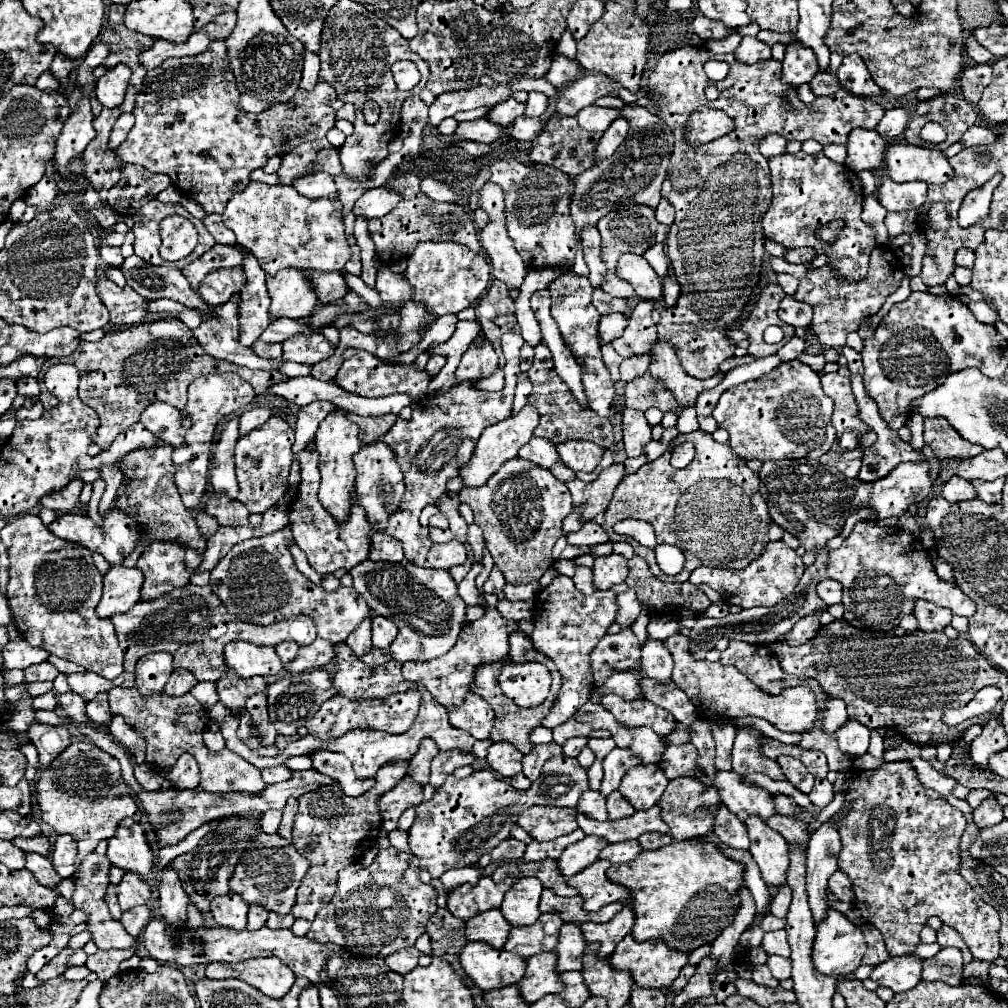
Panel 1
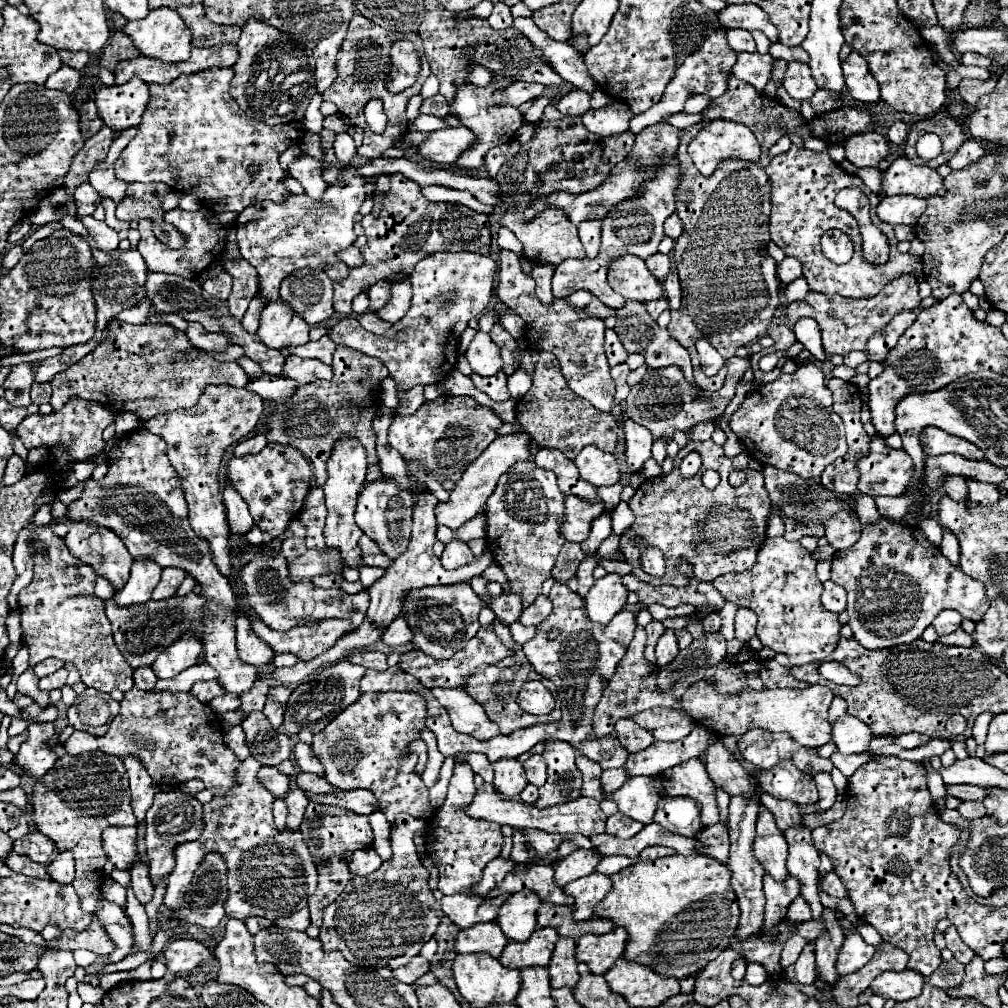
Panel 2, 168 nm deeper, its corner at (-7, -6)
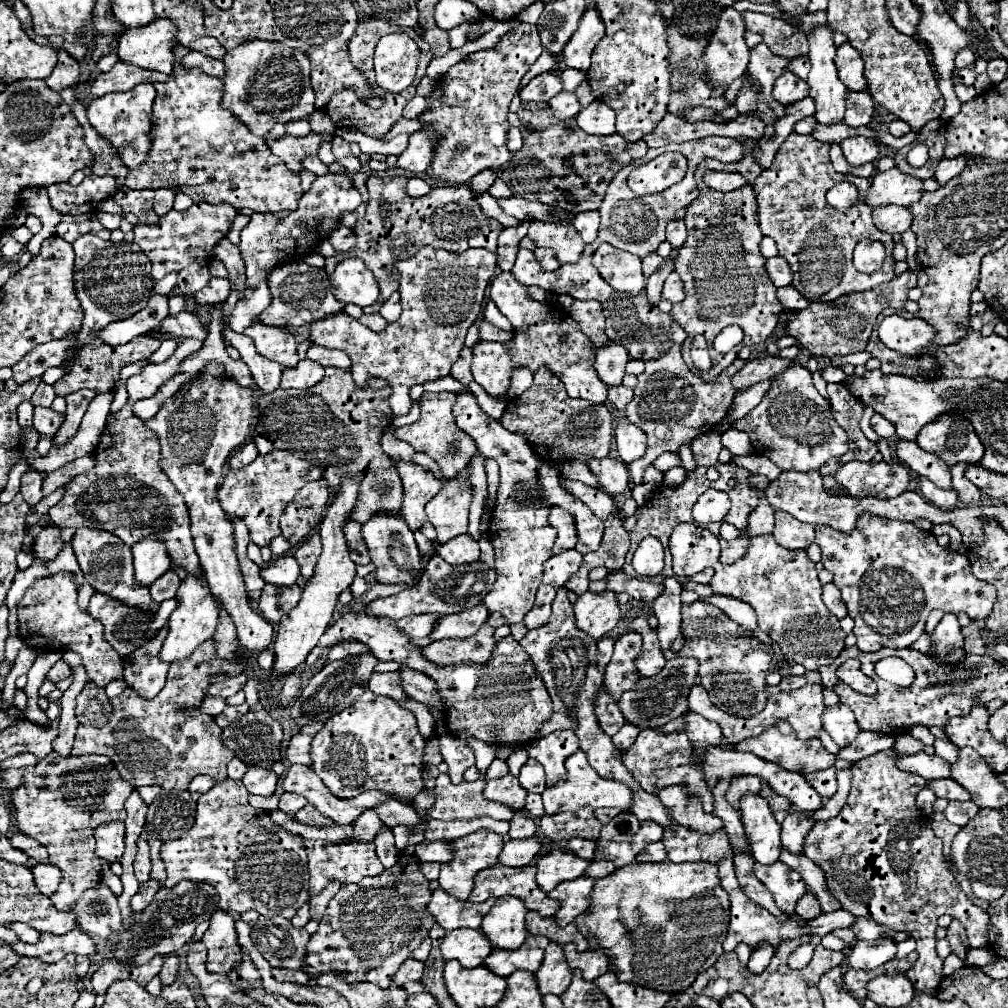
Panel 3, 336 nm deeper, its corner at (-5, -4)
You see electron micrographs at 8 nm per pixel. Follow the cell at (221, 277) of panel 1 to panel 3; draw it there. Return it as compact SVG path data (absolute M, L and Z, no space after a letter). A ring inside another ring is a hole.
M211 278L203 290L195 294L197 304L219 304L227 300L231 292L231 284L227 278Z

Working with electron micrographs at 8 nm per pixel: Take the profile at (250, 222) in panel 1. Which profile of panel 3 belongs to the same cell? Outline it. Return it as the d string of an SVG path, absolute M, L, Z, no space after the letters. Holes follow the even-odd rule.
M335 136L331 146L333 146L333 154L337 156L337 162L343 164L347 168L347 172L351 172L351 174L319 176L311 184L311 190L305 192L303 198L299 200L299 208L295 212L291 212L287 218L271 218L271 214L253 214L249 226L241 230L239 250L241 250L243 262L247 266L247 288L243 292L243 298L235 304L233 312L227 318L227 326L231 330L243 332L247 326L251 326L253 318L265 310L267 302L271 302L271 294L267 290L267 274L275 266L287 264L289 258L301 258L307 252L311 252L317 244L321 244L327 238L327 234L333 228L339 226L341 214L345 210L355 210L361 204L361 194L353 188L353 182L349 178L361 170L359 158L355 158L351 154L349 142L345 142L341 136Z

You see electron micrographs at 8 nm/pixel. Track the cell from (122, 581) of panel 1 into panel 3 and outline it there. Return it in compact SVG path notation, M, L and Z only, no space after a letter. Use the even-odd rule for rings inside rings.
M145 538L133 546L133 564L135 564L135 578L143 586L151 586L159 576L163 576L169 566L171 558L163 540Z

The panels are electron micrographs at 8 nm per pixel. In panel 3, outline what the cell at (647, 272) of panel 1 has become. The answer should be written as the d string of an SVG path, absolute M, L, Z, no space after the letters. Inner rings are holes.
M601 244L593 254L593 266L613 290L639 294L645 288L645 276L641 272L641 260L609 244Z

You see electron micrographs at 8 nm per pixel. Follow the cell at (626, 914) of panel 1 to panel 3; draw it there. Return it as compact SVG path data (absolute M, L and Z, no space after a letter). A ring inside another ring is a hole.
M563 946L563 952L567 966L571 966L571 970L581 970L583 980L591 982L609 970L609 958L599 950L585 950L579 954L575 946Z

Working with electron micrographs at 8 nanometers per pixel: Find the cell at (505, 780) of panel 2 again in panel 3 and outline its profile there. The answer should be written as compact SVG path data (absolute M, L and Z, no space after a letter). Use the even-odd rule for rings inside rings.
M507 774L505 778L497 778L497 780L487 780L485 788L483 788L483 796L491 802L499 802L509 806L511 810L523 810L525 808L525 796L527 790L523 790L517 782L515 776Z

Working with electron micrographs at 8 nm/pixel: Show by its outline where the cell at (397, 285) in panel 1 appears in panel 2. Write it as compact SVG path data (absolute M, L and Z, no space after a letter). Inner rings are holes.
M379 280L367 292L369 292L369 300L371 300L371 304L369 304L371 312L377 312L391 300L391 284L387 280Z

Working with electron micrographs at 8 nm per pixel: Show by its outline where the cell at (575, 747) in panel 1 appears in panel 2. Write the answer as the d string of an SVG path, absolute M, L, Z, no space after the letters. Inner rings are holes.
M637 626L635 628L635 638L631 640L631 644L629 644L625 656L621 658L621 662L617 664L615 674L609 680L609 686L605 688L605 692L603 692L603 696L601 696L601 700L599 700L597 708L595 708L591 738L601 738L601 736L611 734L613 732L613 722L619 720L619 718L629 718L631 712L641 712L641 710L655 708L655 706L665 706L665 708L671 708L671 710L677 710L677 712L685 712L679 698L659 690L659 686L657 686L659 668L655 664L647 662L645 656L643 656L645 638L647 638L645 630L641 626Z

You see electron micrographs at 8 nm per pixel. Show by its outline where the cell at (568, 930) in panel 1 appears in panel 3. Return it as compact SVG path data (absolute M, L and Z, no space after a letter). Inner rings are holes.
M549 942L549 946L545 948L543 962L541 962L539 970L535 972L539 992L543 996L545 994L561 996L567 990L567 986L571 982L571 976L573 976L573 972L571 972L571 968L567 966L567 962L563 958L563 948Z

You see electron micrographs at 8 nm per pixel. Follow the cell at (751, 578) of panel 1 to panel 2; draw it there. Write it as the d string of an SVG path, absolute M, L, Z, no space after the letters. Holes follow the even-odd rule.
M767 538L751 570L741 574L723 574L713 580L713 586L725 600L739 608L753 610L759 616L757 638L773 652L787 654L793 666L821 662L835 650L841 624L837 614L823 608L819 600L823 584L815 574L815 560L809 550L799 546L799 542Z

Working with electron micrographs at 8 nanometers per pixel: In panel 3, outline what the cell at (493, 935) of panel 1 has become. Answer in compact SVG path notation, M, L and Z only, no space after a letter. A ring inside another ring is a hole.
M471 928L451 930L441 940L443 960L445 962L457 960L465 968L481 966L489 954L491 954L491 944L479 930L471 930Z

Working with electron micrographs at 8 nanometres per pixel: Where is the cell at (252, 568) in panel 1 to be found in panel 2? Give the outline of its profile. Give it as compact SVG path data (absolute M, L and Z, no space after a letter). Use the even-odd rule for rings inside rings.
M255 554L253 560L249 560L239 570L237 578L241 582L243 600L247 608L273 630L291 630L293 626L303 626L303 624L309 624L311 620L323 620L323 618L349 620L357 628L365 620L365 608L369 606L367 590L361 590L357 594L345 594L337 588L333 590L317 588L313 586L311 580L293 582L287 560L281 554L277 556Z

